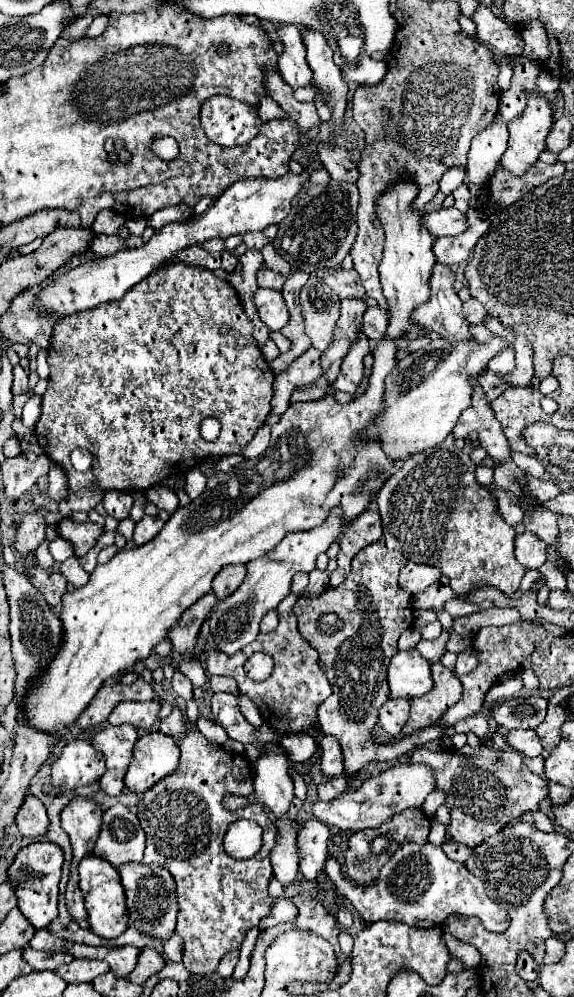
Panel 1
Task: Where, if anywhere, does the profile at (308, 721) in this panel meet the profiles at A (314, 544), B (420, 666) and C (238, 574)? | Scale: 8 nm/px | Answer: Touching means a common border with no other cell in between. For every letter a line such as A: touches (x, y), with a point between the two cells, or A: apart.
A: touches (237, 651)
B: apart
C: apart

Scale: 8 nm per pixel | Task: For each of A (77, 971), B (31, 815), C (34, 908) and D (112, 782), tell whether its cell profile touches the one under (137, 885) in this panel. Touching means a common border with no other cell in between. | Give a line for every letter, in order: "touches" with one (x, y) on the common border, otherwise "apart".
A: apart
B: apart
C: apart
D: apart

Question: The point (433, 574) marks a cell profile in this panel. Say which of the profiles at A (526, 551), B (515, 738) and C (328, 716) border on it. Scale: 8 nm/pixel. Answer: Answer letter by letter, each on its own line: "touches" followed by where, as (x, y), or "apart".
A: apart
B: apart
C: touches (399, 583)

